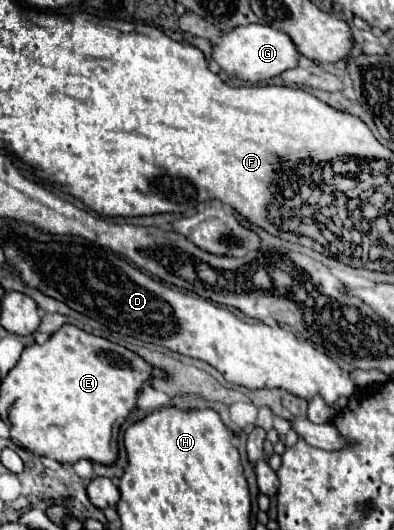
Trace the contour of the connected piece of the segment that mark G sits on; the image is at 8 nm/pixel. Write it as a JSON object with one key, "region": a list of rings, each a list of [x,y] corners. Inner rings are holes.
{"region":[[[262,24],[236,26],[234,30],[220,36],[216,44],[212,44],[212,58],[220,64],[222,72],[230,78],[246,80],[246,82],[262,82],[276,74],[282,74],[288,68],[298,66],[298,50],[292,44],[290,36],[282,30]]]}

